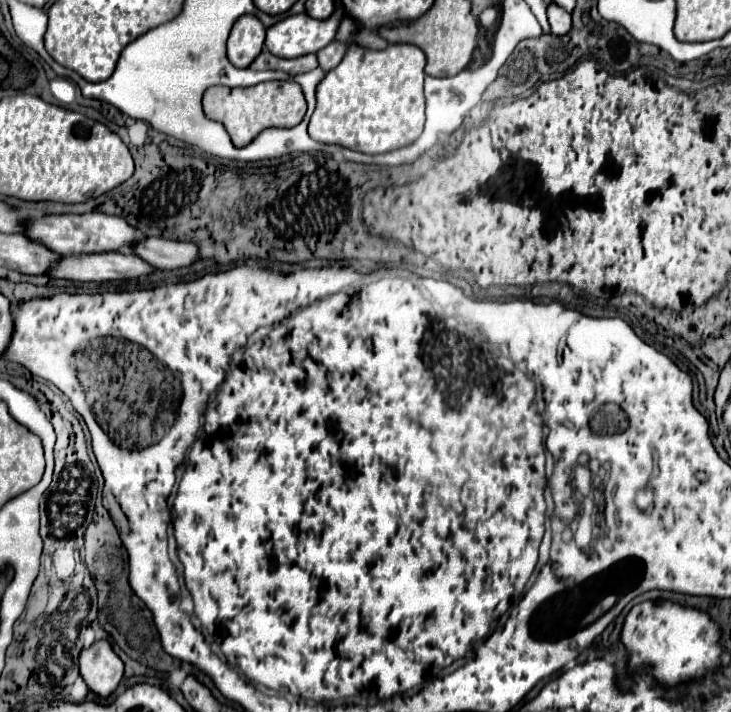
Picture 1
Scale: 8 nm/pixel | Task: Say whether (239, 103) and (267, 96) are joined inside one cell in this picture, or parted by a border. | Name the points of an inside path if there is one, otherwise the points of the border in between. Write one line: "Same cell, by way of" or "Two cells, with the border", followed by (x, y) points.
Same cell, by way of (256, 105)

